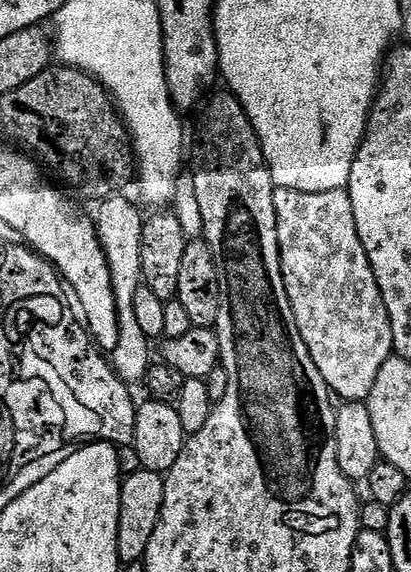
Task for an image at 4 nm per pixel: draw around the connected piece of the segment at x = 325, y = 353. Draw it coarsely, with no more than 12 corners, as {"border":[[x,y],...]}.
{"border":[[275,188],[311,366],[367,400],[394,353],[349,195]]}

